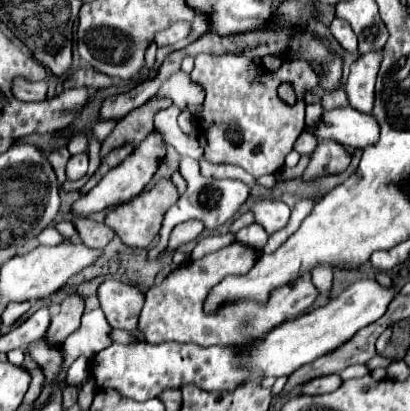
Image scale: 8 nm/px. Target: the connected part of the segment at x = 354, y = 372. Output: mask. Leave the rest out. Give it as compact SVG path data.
M359 364L359 366L351 366L351 368L345 368L339 376L343 376L343 380L349 380L349 378L361 378L361 376L367 376L369 374L369 368L367 364Z

